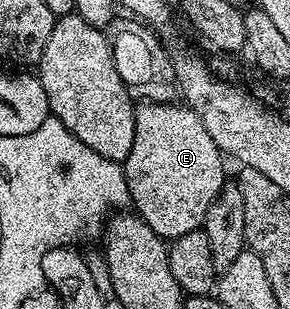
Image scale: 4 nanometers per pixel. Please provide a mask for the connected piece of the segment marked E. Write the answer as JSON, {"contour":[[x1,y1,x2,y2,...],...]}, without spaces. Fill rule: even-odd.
{"contour":[[143,102,134,112,134,120,136,133,132,149,124,161,126,184,130,190,133,210,164,241,173,241,184,237,184,233,199,230,206,222,206,214,212,201,216,201,216,197,228,182,226,171,222,168,224,156,221,149,216,141,212,141,208,129,204,129,204,121,200,121,198,114,181,102]]}

